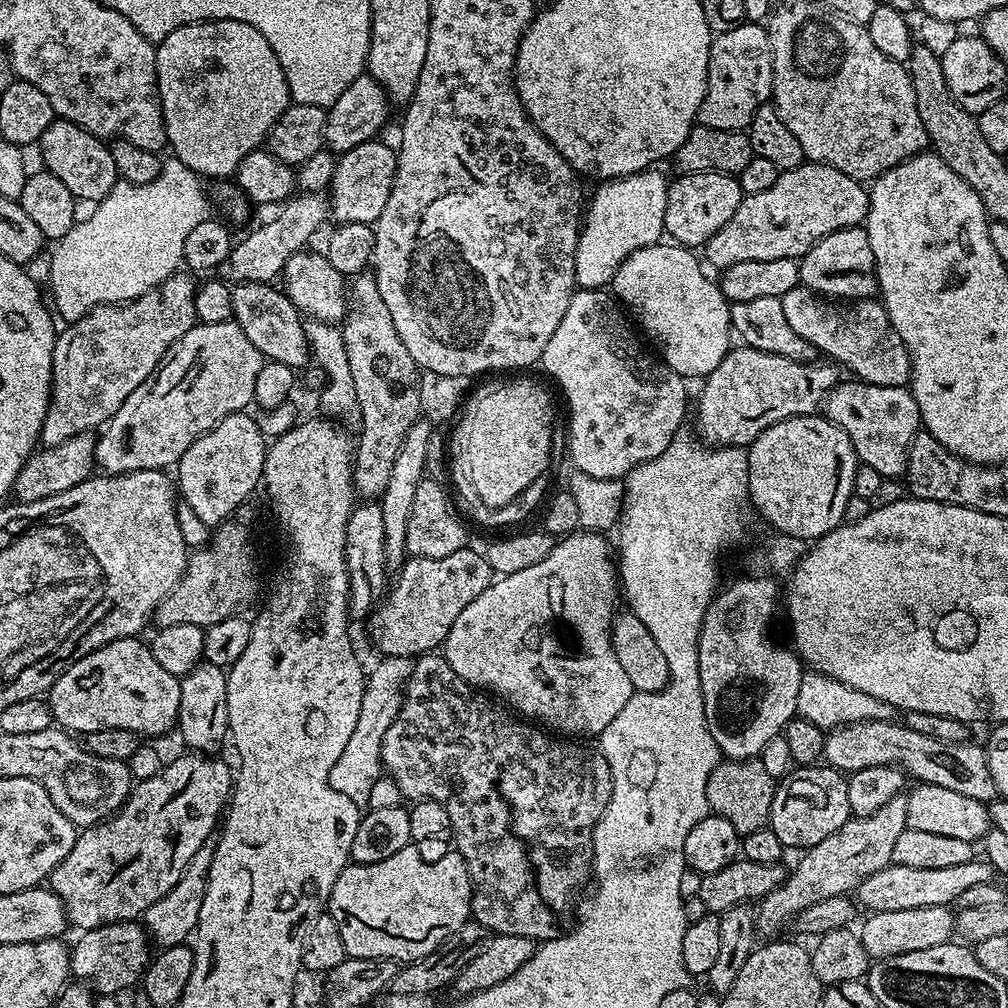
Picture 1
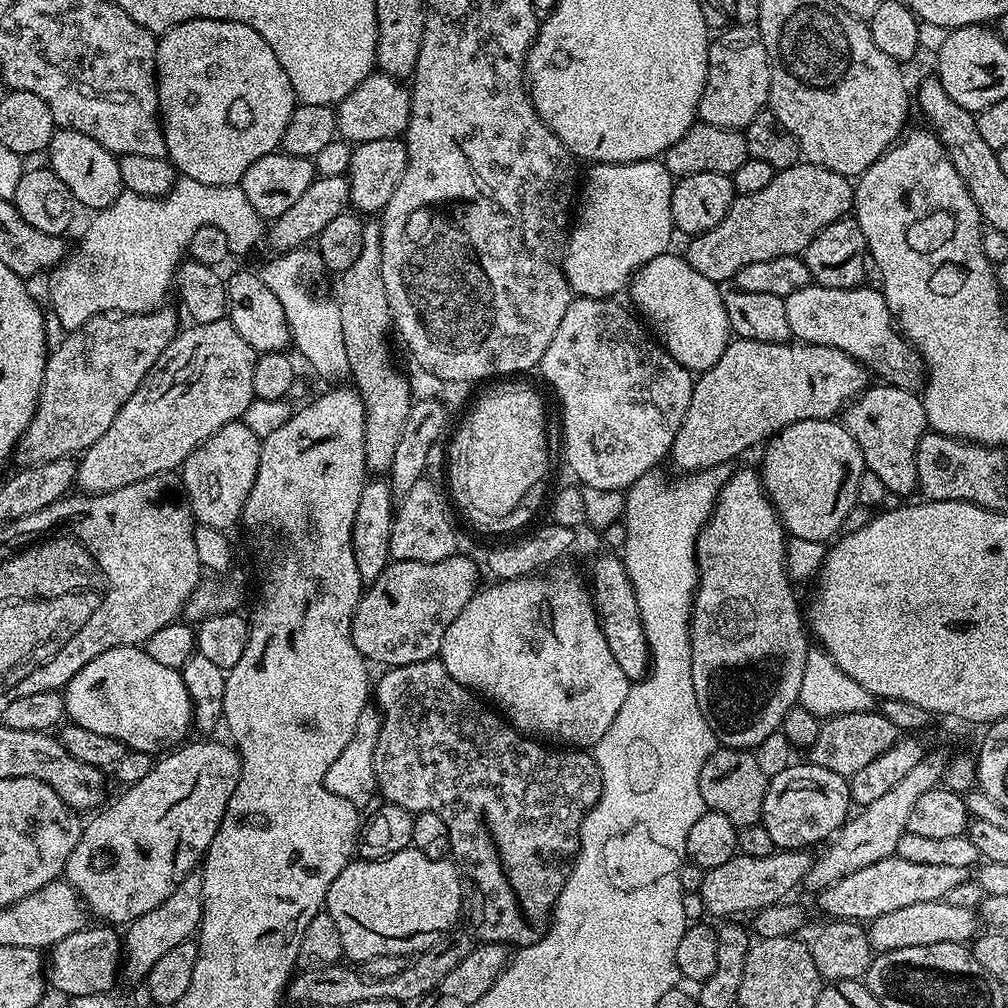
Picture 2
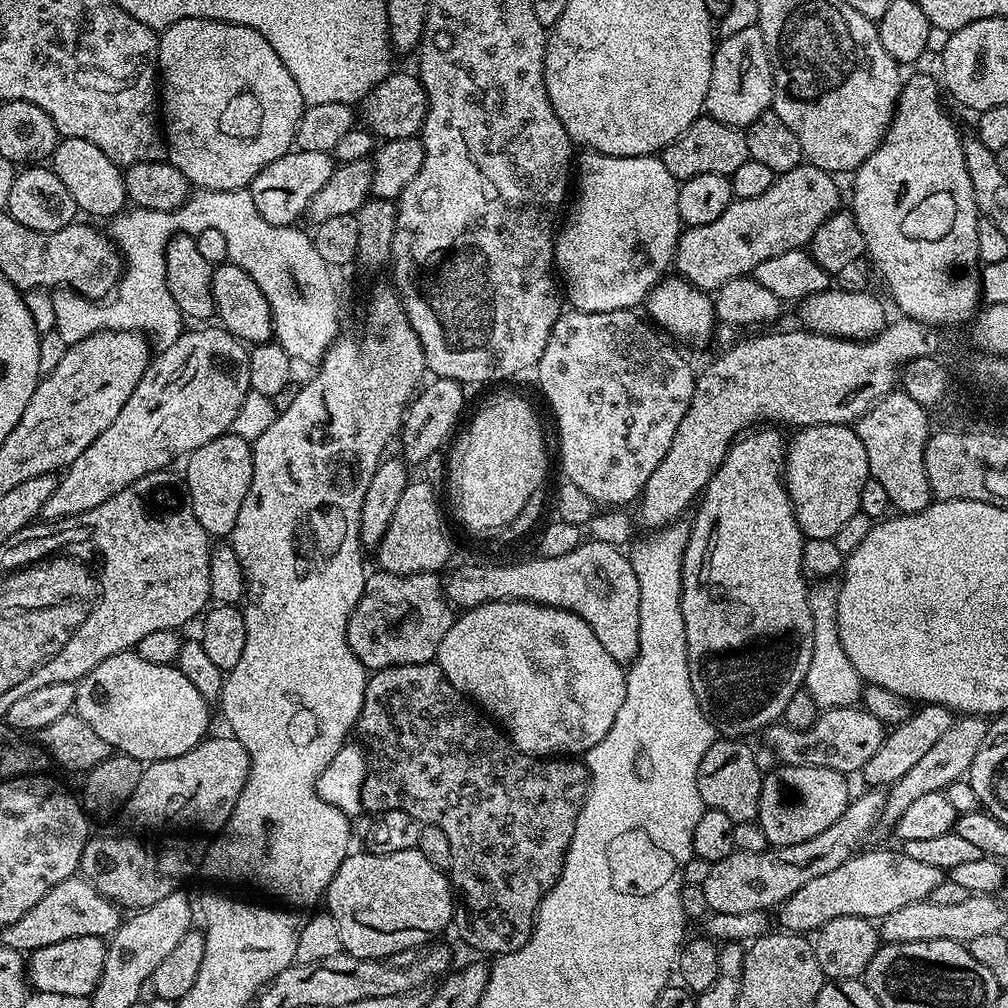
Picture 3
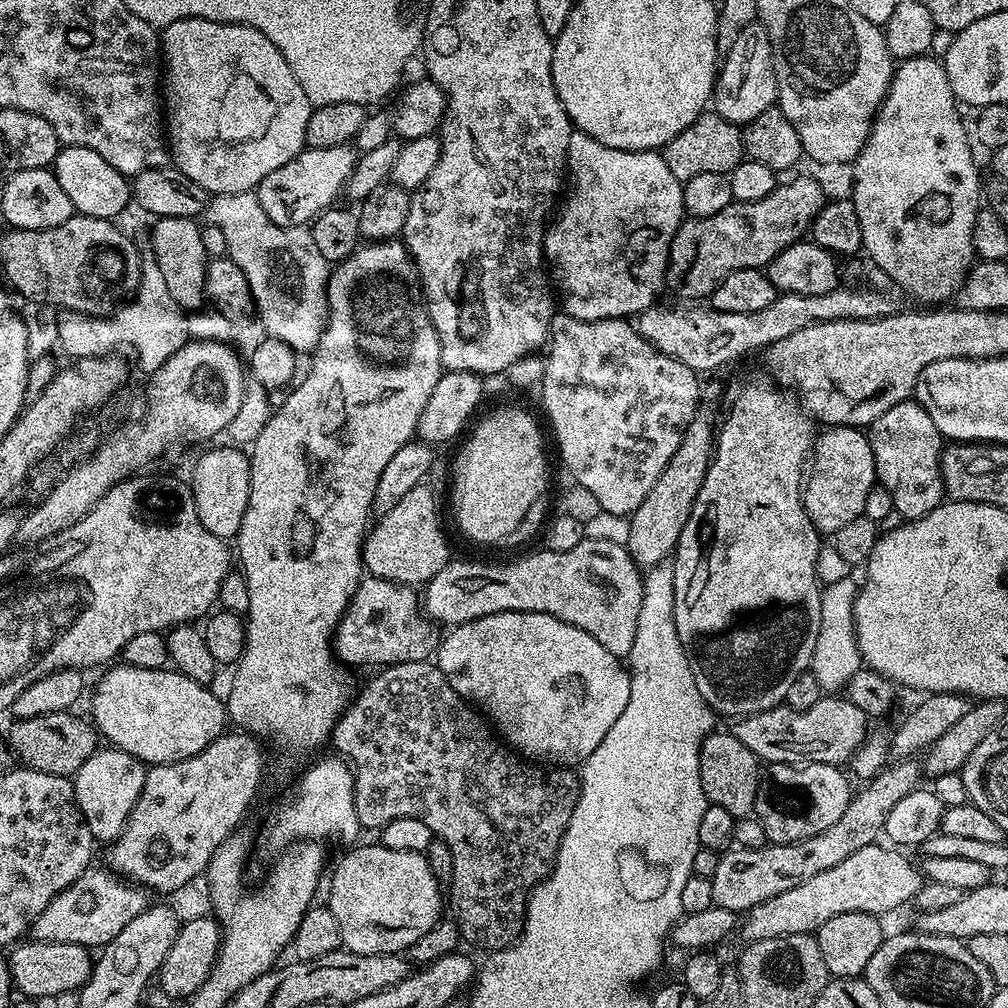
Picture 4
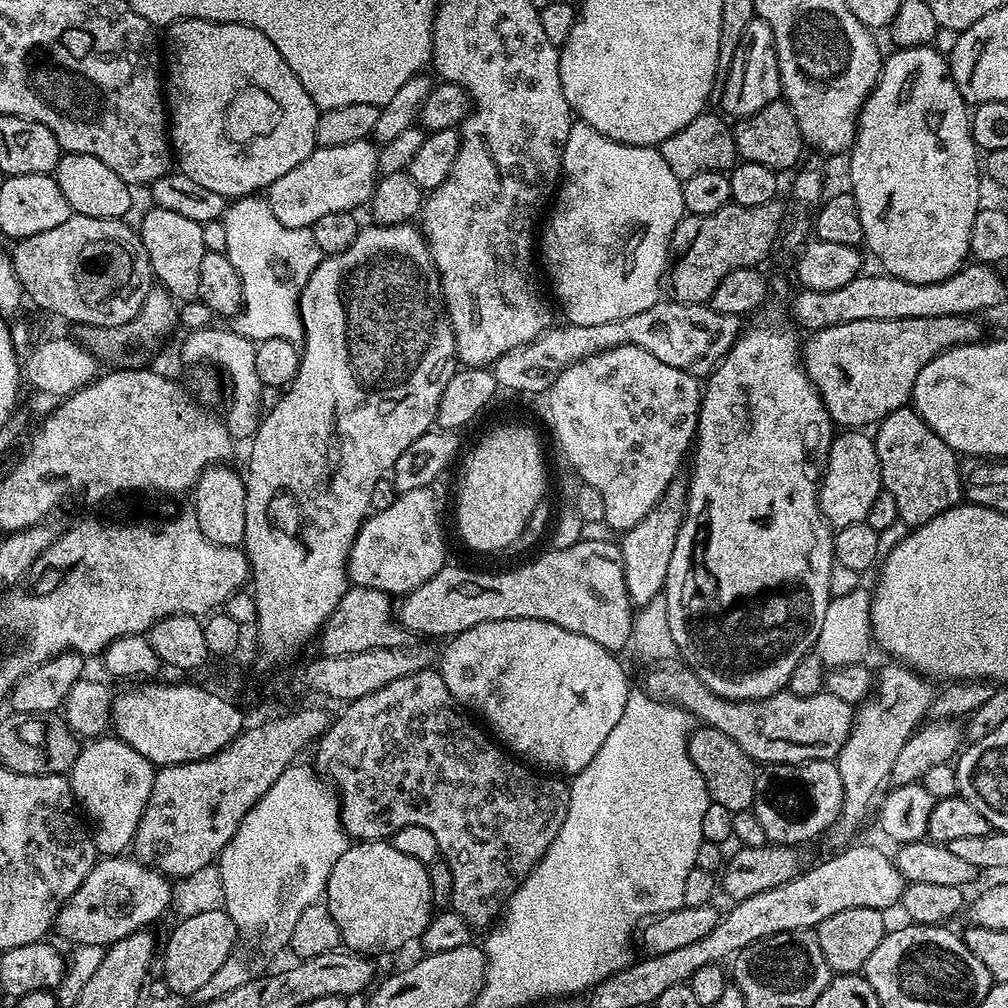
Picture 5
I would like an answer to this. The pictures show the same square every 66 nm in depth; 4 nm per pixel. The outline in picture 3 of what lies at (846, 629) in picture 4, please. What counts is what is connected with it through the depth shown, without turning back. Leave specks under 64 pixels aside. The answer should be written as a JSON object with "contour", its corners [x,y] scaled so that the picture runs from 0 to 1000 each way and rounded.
{"contour":[[[822,573],[809,576],[802,584],[804,605],[808,609],[808,650],[804,653],[804,665],[800,665],[797,686],[802,687],[804,692],[808,692],[808,696],[814,704],[852,699],[858,680],[851,665],[847,665],[847,657],[839,653],[839,645],[831,629],[829,606],[833,581],[832,574]]]}

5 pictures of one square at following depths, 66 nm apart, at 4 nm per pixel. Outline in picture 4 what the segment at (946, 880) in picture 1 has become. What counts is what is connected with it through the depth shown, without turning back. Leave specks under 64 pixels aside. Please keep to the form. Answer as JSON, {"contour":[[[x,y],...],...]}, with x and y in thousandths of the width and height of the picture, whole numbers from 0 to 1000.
{"contour":[[[870,835],[863,839],[855,839],[855,843],[851,843],[848,847],[843,847],[843,851],[839,851],[839,855],[831,855],[831,859],[823,859],[823,863],[815,863],[815,867],[808,867],[808,871],[803,871],[800,875],[796,875],[796,879],[788,879],[784,883],[779,883],[776,887],[770,888],[769,891],[760,891],[760,895],[752,895],[752,899],[748,899],[740,906],[739,915],[736,917],[736,925],[738,921],[739,934],[745,935],[748,933],[759,933],[760,931],[776,931],[780,927],[806,927],[811,921],[815,919],[815,915],[823,915],[823,911],[828,911],[830,907],[847,907],[848,905],[861,905],[865,909],[873,909],[877,905],[885,905],[888,901],[893,901],[897,896],[908,894],[911,883],[919,876],[912,860],[908,856],[904,857],[899,850],[896,849],[896,844],[890,843],[888,840],[880,839],[876,841],[876,836]]]}

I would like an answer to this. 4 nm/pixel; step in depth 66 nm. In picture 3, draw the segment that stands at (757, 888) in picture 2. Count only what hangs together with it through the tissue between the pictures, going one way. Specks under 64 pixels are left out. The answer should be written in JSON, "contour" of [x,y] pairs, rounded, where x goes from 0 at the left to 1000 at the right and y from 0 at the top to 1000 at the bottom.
{"contour":[[[873,784],[857,785],[861,786],[855,787],[850,794],[848,791],[835,808],[835,812],[831,812],[831,815],[827,815],[827,819],[815,823],[815,827],[808,827],[808,831],[804,831],[800,835],[792,835],[788,839],[780,839],[779,841],[764,839],[756,847],[740,847],[729,844],[720,851],[716,851],[711,857],[707,857],[697,878],[703,906],[740,907],[744,903],[762,905],[780,896],[789,885],[796,883],[796,879],[800,879],[800,875],[812,871],[814,867],[823,867],[823,863],[831,863],[831,859],[835,859],[845,848],[849,847],[856,838],[853,836],[864,827],[865,820],[869,816],[874,816],[877,808],[878,787]]]}

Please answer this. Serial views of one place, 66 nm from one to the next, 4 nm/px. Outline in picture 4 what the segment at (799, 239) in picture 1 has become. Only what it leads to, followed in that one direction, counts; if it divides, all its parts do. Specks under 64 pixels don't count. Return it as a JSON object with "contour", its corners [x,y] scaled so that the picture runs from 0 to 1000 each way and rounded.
{"contour":[[[790,175],[783,183],[778,181],[771,182],[770,188],[764,192],[760,192],[760,196],[752,196],[752,200],[727,200],[720,204],[720,208],[712,208],[712,212],[704,212],[704,216],[692,216],[688,214],[680,217],[675,223],[675,227],[671,230],[671,235],[667,238],[667,247],[663,253],[663,273],[661,275],[662,285],[668,286],[675,294],[680,294],[681,297],[687,298],[683,300],[694,300],[697,296],[705,295],[706,289],[712,284],[712,280],[716,280],[716,276],[720,276],[720,272],[724,272],[728,268],[740,268],[741,266],[757,267],[763,260],[772,252],[776,252],[776,248],[780,248],[785,242],[790,241],[805,227],[806,217],[813,211],[814,206],[819,201],[819,193],[817,194],[817,187],[806,175]]]}

